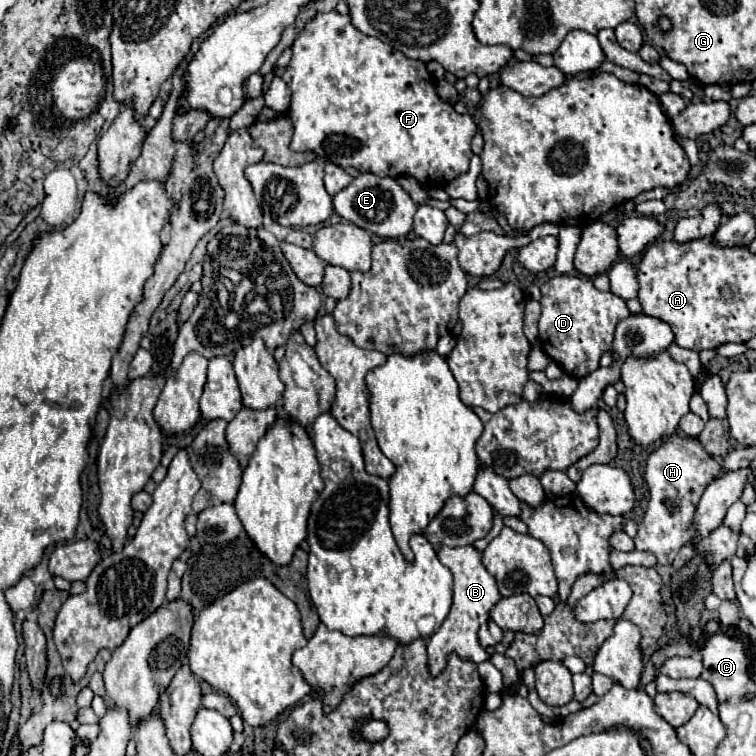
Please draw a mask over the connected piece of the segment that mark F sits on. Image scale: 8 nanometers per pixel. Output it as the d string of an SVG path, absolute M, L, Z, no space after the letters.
M337 10L317 12L317 16L313 20L309 20L305 24L305 28L299 32L299 36L295 38L295 42L291 46L291 52L293 52L291 54L291 62L285 68L281 78L287 82L287 86L293 92L291 106L289 106L289 118L293 120L293 126L295 126L295 134L293 134L293 142L291 142L291 148L295 152L311 150L315 154L325 156L327 160L331 160L337 166L353 166L359 172L371 172L371 174L375 174L379 178L383 178L383 176L413 176L419 184L423 184L423 180L425 180L425 188L443 188L447 182L451 182L457 176L461 176L463 172L467 172L469 160L473 156L473 152L471 152L471 138L477 132L477 126L475 126L475 122L471 120L469 114L463 114L463 116L457 114L451 104L443 102L437 96L435 84L433 84L433 76L427 72L423 62L409 60L409 58L403 56L403 52L399 52L393 46L381 42L379 38L371 38L371 36L359 32L351 24L351 16L349 14L339 14Z

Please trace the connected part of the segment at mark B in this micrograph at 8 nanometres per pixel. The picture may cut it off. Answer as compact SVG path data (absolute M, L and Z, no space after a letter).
M461 546L461 548L439 548L437 552L443 566L447 566L453 574L453 604L451 610L441 624L437 632L431 634L427 642L427 654L429 654L429 670L433 676L437 676L445 668L445 658L449 652L457 652L463 660L473 660L475 664L488 661L490 656L477 640L477 630L481 622L489 620L489 610L501 600L497 582L487 572L487 568L481 562L481 552L475 546Z

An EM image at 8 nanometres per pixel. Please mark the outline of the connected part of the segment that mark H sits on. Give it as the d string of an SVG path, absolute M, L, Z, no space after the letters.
M677 434L669 436L663 440L663 444L649 454L647 458L647 466L645 466L645 482L649 486L649 506L645 512L643 522L639 524L639 532L635 542L637 550L649 550L657 556L659 564L673 564L677 552L691 542L691 538L695 536L693 532L693 518L695 518L695 508L699 498L703 496L705 488L711 484L711 480L721 476L721 464L703 448L703 444L697 438L681 438Z

